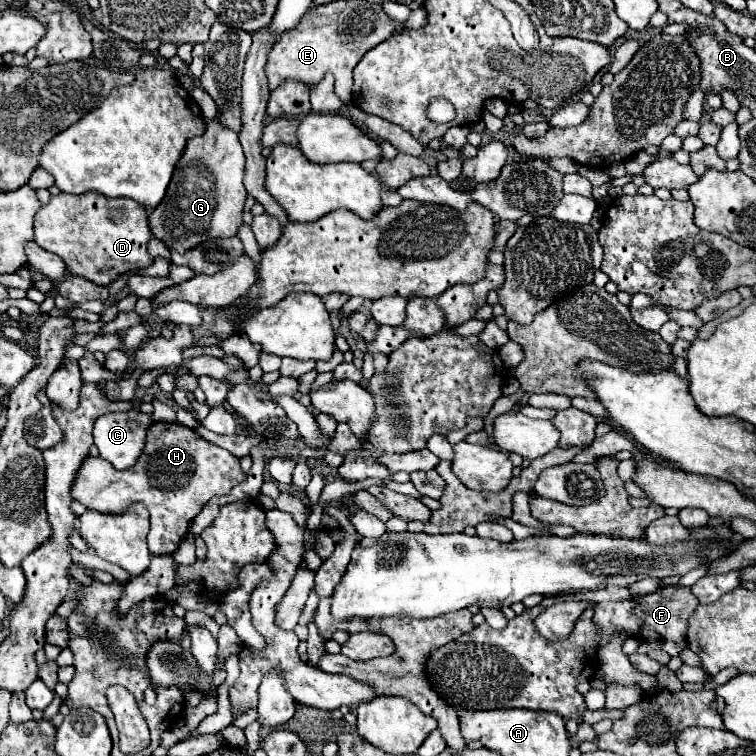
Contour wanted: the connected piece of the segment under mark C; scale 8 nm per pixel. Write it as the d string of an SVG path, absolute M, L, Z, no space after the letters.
M138 408L126 412L112 412L94 422L94 444L104 460L116 470L126 470L136 464L144 448L146 430L152 418Z

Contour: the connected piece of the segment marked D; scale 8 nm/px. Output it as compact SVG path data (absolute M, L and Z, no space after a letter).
M86 192L78 196L74 194L52 196L50 202L42 206L34 218L34 242L40 248L60 256L70 274L82 276L100 286L108 286L122 272L150 266L154 262L154 258L148 254L150 236L152 232L148 226L148 210L144 206L140 206L130 198L106 198L98 192Z

